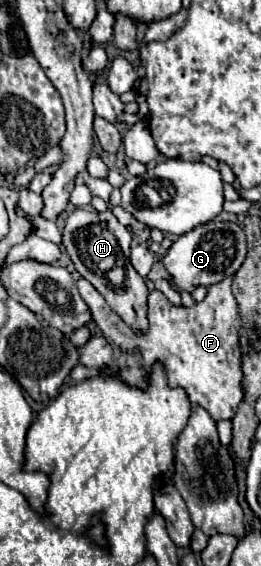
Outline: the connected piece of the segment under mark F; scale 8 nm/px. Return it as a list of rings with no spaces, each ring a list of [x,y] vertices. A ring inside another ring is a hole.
[[[232,276],[220,284],[208,286],[206,298],[190,308],[174,306],[160,290],[152,290],[148,294],[148,330],[144,332],[128,328],[128,324],[124,324],[124,320],[108,308],[106,300],[88,280],[80,278],[76,286],[92,312],[92,320],[98,324],[108,342],[114,342],[122,352],[138,350],[144,368],[150,368],[154,362],[162,362],[168,370],[168,384],[182,386],[188,392],[190,402],[202,406],[214,422],[232,420],[236,416],[236,410],[244,400],[244,374],[240,360],[232,352],[232,346],[238,342],[238,304],[230,290]]]

